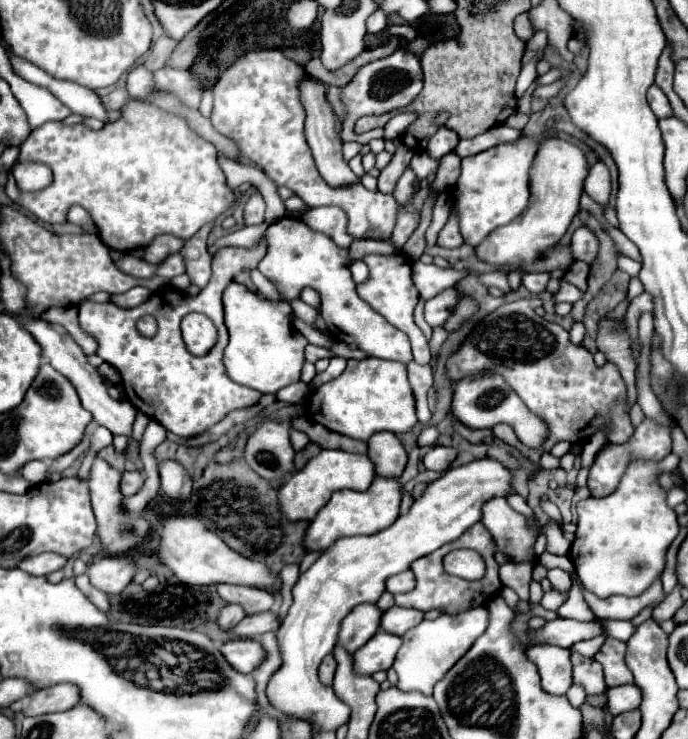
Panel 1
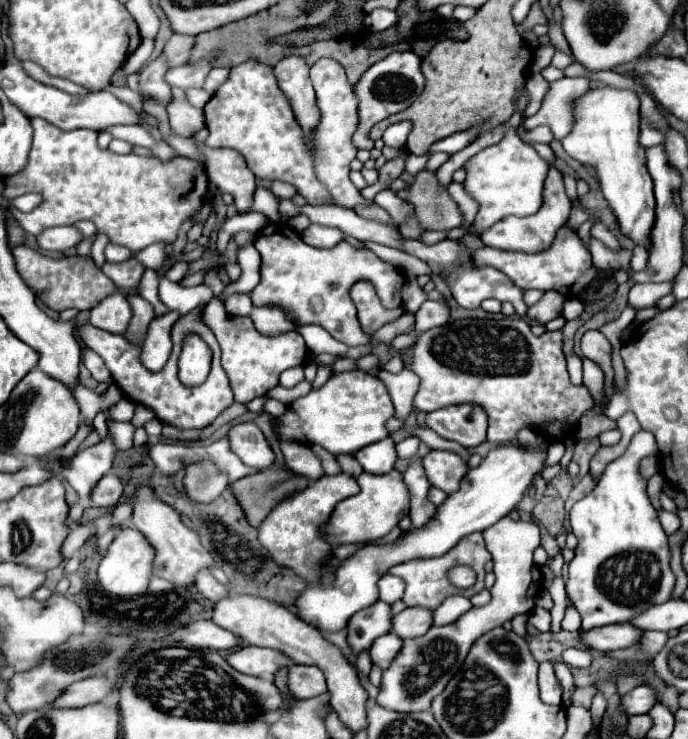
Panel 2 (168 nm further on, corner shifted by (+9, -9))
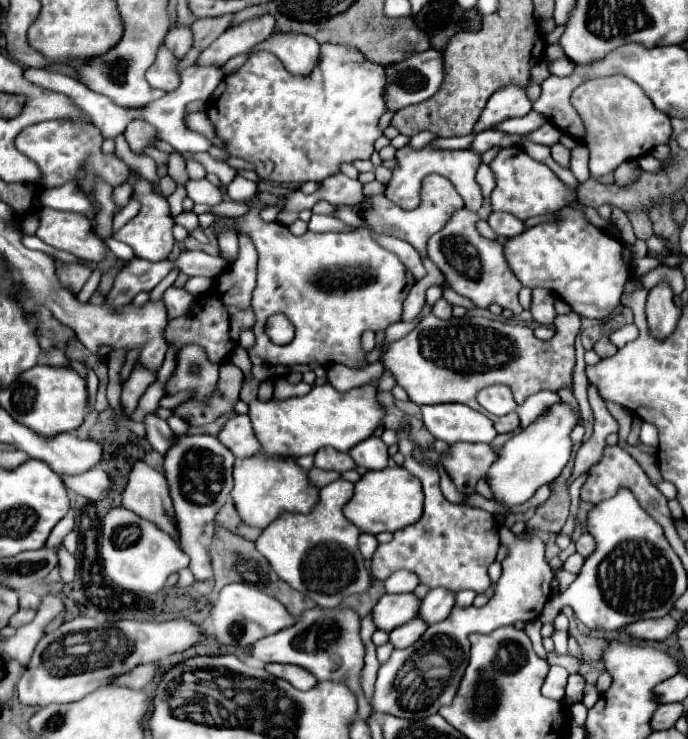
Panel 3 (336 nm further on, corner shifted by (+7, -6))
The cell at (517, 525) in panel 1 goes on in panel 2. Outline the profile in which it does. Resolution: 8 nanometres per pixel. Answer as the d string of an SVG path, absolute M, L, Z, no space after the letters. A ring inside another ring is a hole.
M503 517L493 527L483 531L487 551L495 563L495 585L491 589L491 601L485 607L473 607L463 613L455 623L443 627L431 627L425 635L415 639L405 639L401 651L383 671L383 683L377 703L393 711L425 711L431 699L445 689L449 679L461 669L469 647L477 637L489 629L501 627L505 621L513 619L517 613L529 613L533 609L533 593L541 589L541 575L533 563L533 551L539 547L539 527L533 521L513 521ZM535 571L535 579L533 579Z

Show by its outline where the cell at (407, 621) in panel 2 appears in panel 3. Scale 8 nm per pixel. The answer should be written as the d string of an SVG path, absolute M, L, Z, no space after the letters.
M433 588L423 598L423 606L419 610L419 618L423 618L427 624L435 624L445 620L455 606L455 592L445 588Z

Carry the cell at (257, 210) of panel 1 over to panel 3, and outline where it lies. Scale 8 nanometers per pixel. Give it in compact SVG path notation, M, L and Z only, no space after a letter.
M177 22L177 24L169 30L169 34L167 34L167 38L165 38L165 46L167 46L177 58L183 58L183 56L187 54L187 50L191 48L191 44L193 44L191 26L189 26L189 24L181 24L181 22Z

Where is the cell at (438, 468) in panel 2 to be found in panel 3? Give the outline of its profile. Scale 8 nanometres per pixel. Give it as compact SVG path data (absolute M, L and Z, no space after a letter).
M459 442L441 456L441 464L463 494L473 494L479 480L489 482L489 466L497 460L497 452L489 444Z

